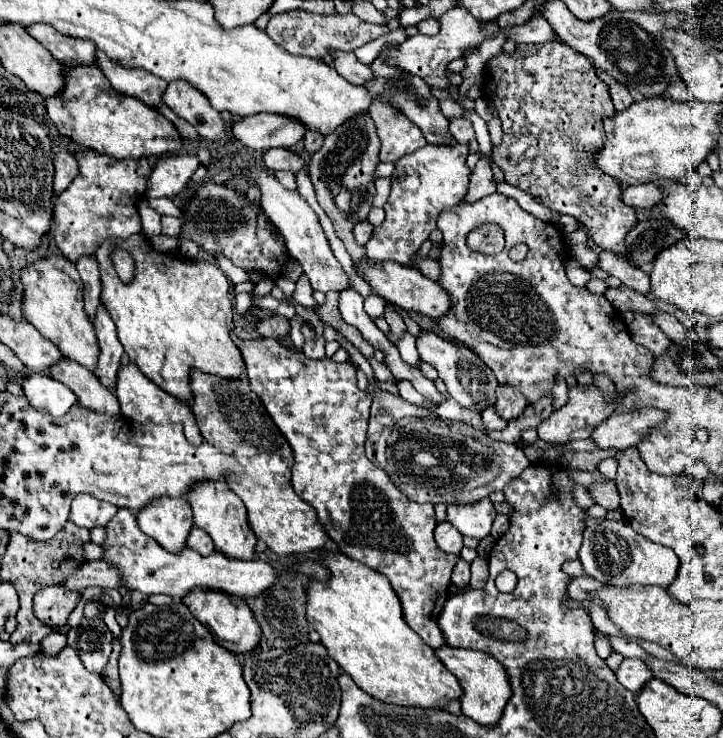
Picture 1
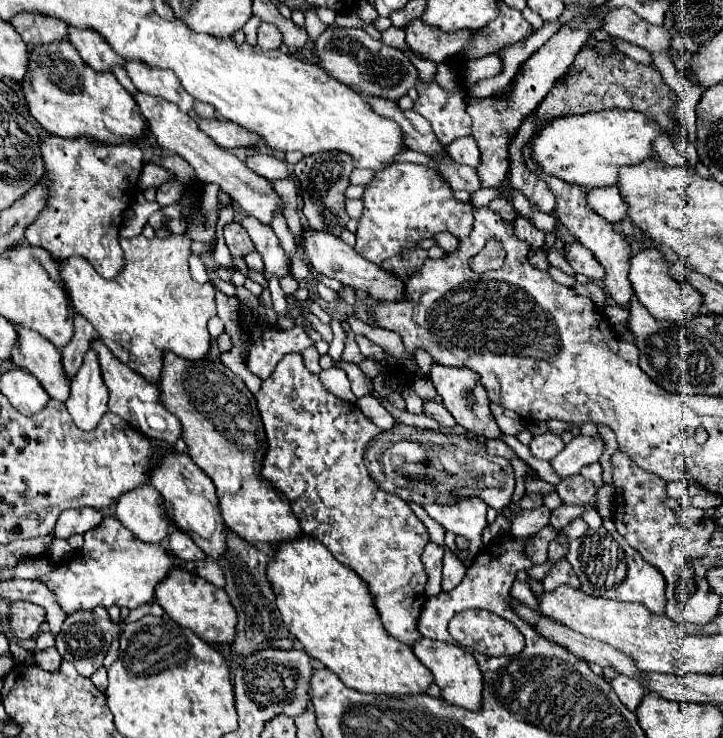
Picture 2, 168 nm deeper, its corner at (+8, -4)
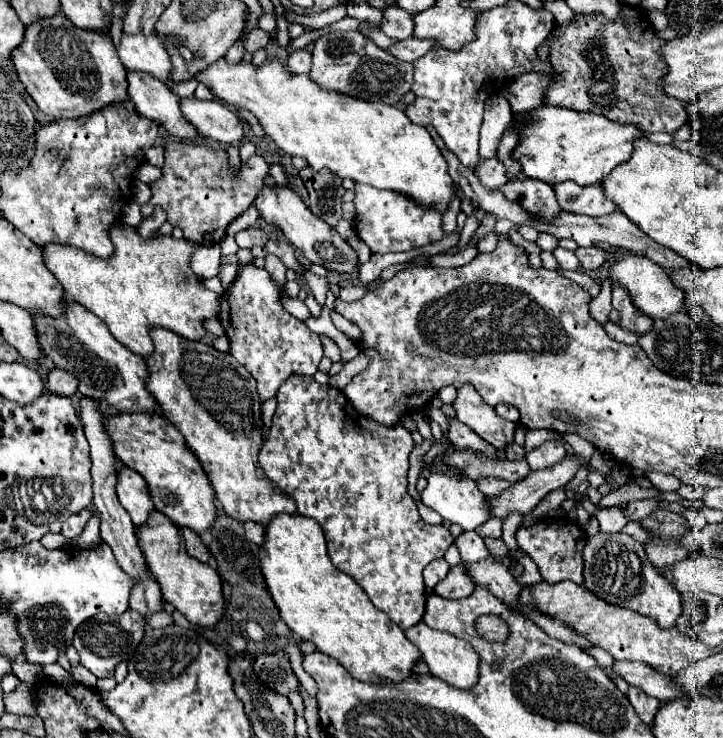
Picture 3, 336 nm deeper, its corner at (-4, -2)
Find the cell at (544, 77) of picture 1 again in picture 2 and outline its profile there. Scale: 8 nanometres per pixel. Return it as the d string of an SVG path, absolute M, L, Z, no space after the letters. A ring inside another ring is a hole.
M530 145L524 147L524 161L530 167L530 171L534 171L538 177L542 177L550 191L556 195L556 217L558 221L568 227L568 231L584 245L588 247L594 257L598 259L598 263L604 267L606 277L604 277L604 291L608 293L608 297L612 297L612 301L616 305L622 307L630 307L630 299L632 299L632 285L628 283L628 263L630 263L630 243L628 239L624 239L624 235L616 235L616 231L612 231L612 223L604 223L600 219L600 215L592 215L592 211L588 211L584 207L584 189L580 189L578 185L572 183L564 183L562 179L554 179L550 175L544 175L540 169L534 167L534 163L530 161Z

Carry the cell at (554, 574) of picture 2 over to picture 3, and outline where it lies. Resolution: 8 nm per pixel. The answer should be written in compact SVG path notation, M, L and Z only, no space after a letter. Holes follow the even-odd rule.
M546 519L538 521L532 527L520 527L516 531L520 549L524 549L532 557L546 583L558 583L564 579L570 579L578 585L584 583L582 577L582 549L586 543L584 537L586 537L584 529L568 519Z

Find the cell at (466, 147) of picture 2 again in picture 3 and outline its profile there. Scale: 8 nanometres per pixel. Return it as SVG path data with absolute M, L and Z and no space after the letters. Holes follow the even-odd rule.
M498 157L478 159L478 163L476 163L476 175L490 189L498 189L500 185L504 185L508 181L506 179L506 169L498 161Z

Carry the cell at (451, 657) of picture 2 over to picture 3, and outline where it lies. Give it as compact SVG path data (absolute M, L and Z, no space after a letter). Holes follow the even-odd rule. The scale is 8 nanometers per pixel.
M424 621L410 627L406 631L406 637L420 649L422 659L426 661L432 675L436 675L438 679L446 681L448 685L464 689L464 691L468 691L468 689L472 689L472 685L476 685L476 681L480 677L480 671L478 671L480 669L480 657L476 655L472 645L468 645L468 641L458 639L458 637L454 637L450 633L444 633L444 631L430 629Z

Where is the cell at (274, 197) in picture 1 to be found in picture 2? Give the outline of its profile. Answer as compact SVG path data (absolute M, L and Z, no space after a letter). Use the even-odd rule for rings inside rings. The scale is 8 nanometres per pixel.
M140 91L134 95L134 99L136 99L136 105L138 105L142 117L148 123L148 129L156 137L156 143L164 149L178 153L182 159L186 159L190 163L190 167L196 171L196 177L200 181L218 183L222 187L222 191L226 191L230 195L230 199L234 203L238 203L246 215L252 215L262 223L270 223L274 209L276 207L284 209L282 199L278 197L274 187L264 177L258 177L252 171L248 171L248 167L244 167L244 163L232 151L226 151L226 149L218 147L216 143L212 143L212 139L208 139L208 135L204 135L198 129L196 121L190 115L182 113L174 103L160 99L160 97L140 93Z

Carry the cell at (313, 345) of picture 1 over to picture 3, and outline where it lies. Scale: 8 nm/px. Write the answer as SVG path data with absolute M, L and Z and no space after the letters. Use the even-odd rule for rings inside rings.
M248 265L238 269L230 291L220 301L220 323L230 339L230 353L258 381L260 401L272 399L278 387L292 375L314 375L322 359L322 345L302 321L292 317L280 303L280 289L264 269Z

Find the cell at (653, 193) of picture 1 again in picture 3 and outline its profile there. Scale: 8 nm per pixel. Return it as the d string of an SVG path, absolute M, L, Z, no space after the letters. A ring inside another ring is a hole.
M568 181L568 183L554 185L554 191L556 191L558 203L564 211L584 213L584 215L592 215L592 217L616 213L616 203L608 201L602 185L580 187L580 185Z

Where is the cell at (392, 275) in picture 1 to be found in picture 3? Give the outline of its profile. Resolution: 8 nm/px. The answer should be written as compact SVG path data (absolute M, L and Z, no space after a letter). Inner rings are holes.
M264 187L254 205L258 207L262 219L270 225L276 225L284 231L284 235L288 237L288 241L298 247L302 251L302 255L316 265L326 267L328 271L336 271L336 273L352 273L358 269L358 253L348 245L346 239L342 239L334 227L330 227L328 223L320 221L298 197L298 193L294 193L288 187Z

